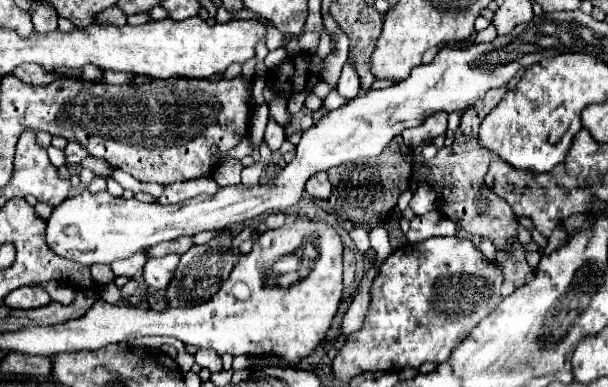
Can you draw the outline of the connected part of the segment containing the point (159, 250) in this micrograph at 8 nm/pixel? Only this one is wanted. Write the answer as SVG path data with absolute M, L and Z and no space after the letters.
M184 236L184 238L178 238L178 240L168 240L168 242L156 244L154 248L148 248L146 254L152 256L152 258L168 256L168 254L180 254L180 256L182 256L182 254L188 252L192 246L194 246L192 238L190 238L190 236Z

